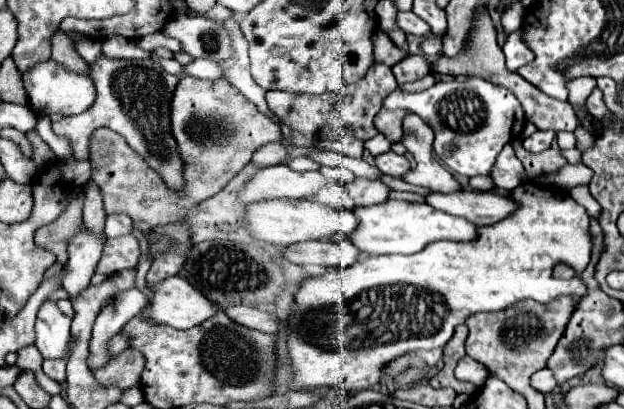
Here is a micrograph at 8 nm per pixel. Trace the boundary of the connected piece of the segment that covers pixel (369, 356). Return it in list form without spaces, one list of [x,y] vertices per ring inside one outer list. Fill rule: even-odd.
[[[533,182],[521,184],[519,188],[513,190],[511,196],[519,202],[519,210],[513,216],[509,216],[509,218],[505,218],[505,220],[501,220],[501,222],[497,222],[493,226],[483,226],[479,230],[479,238],[475,242],[455,242],[453,244],[449,240],[441,240],[441,242],[429,244],[425,250],[421,250],[417,254],[411,254],[411,256],[367,256],[367,258],[363,256],[361,260],[357,260],[349,268],[335,270],[331,274],[305,280],[301,284],[301,288],[297,290],[297,294],[295,294],[295,316],[289,318],[289,342],[287,344],[289,344],[289,354],[291,354],[291,366],[293,366],[293,380],[289,384],[291,390],[315,390],[315,388],[326,386],[351,392],[351,390],[373,388],[375,384],[379,384],[379,380],[383,376],[381,370],[383,370],[383,366],[389,360],[393,360],[399,354],[405,354],[407,350],[415,350],[415,348],[425,348],[425,350],[443,348],[451,340],[455,326],[463,324],[475,312],[505,310],[507,306],[511,306],[511,304],[515,304],[515,302],[519,302],[523,298],[533,298],[535,302],[541,302],[541,304],[553,302],[557,296],[563,296],[563,294],[569,294],[569,296],[575,296],[575,298],[583,298],[583,294],[587,294],[587,286],[585,286],[585,282],[579,276],[587,268],[587,264],[591,260],[591,248],[593,248],[593,240],[591,240],[591,232],[589,232],[591,218],[587,216],[585,208],[577,206],[577,202],[569,194],[537,186]],[[559,262],[569,264],[575,270],[575,278],[571,278],[571,280],[555,280],[553,278],[553,268]]]

